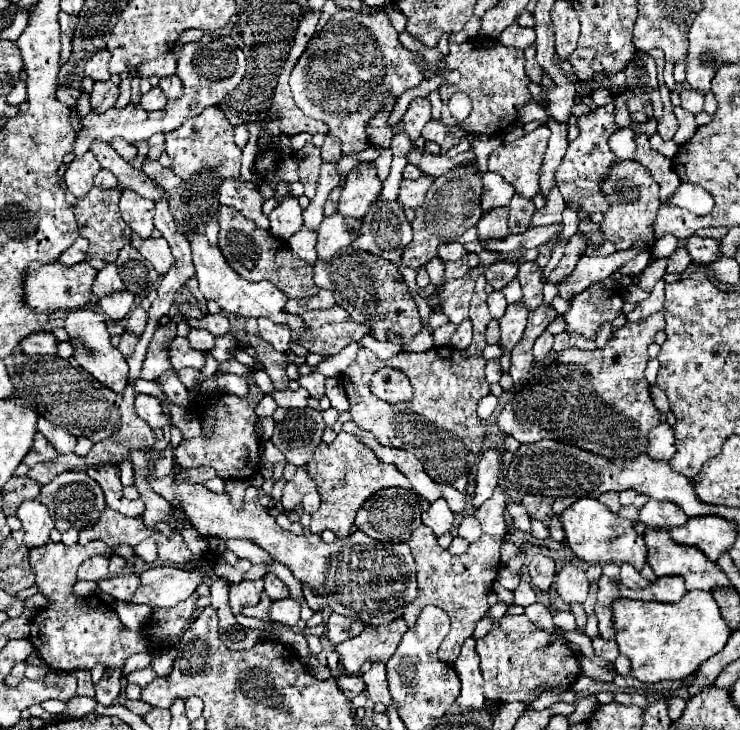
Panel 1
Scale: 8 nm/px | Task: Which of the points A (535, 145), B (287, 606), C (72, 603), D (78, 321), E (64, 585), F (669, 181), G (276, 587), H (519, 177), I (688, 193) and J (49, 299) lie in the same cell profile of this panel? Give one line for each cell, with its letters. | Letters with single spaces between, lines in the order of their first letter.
A H
B
C E
D
F
G
I
J

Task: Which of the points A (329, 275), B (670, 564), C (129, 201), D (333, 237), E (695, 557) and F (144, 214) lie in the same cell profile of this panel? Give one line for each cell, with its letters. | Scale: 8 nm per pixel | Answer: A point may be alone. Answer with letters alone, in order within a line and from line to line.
A
B E
C F
D

